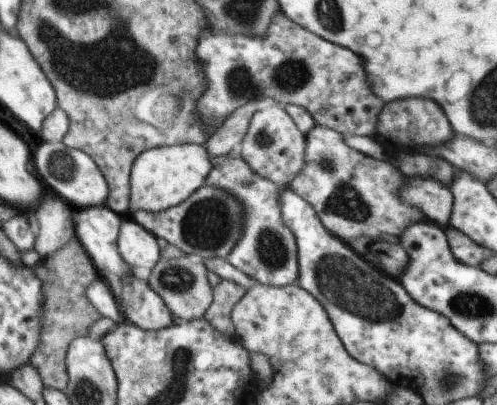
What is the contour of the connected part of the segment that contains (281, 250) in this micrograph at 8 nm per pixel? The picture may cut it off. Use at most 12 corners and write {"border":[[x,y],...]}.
{"border":[[241,157],[212,158],[206,183],[236,198],[241,234],[225,259],[255,282],[293,285],[285,189]]}

